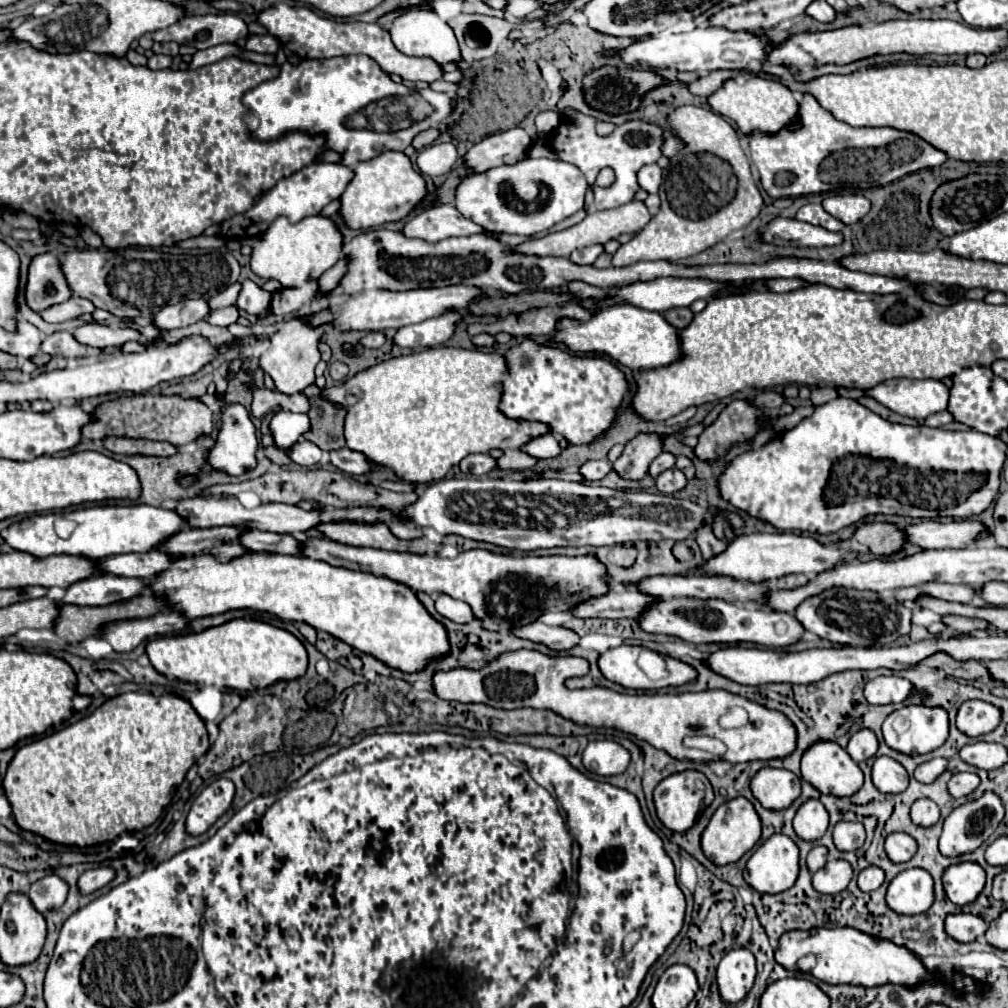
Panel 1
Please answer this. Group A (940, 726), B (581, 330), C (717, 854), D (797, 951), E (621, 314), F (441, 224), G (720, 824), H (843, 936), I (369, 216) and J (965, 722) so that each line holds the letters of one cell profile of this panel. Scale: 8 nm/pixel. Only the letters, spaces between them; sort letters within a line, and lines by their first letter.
A
B E
C G
D H
F
I
J

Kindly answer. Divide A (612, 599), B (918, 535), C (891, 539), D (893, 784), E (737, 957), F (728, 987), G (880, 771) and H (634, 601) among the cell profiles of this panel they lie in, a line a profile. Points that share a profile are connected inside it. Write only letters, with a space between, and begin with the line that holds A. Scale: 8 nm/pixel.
A H
B
C
D G
E F

